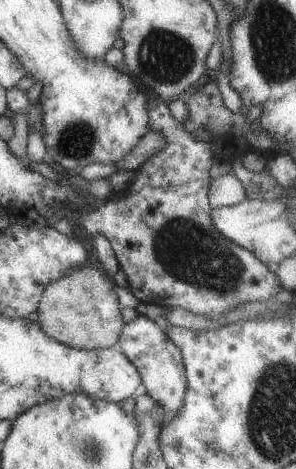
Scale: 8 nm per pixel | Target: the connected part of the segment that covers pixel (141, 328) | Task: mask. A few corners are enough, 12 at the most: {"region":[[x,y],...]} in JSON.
{"region":[[140,314],[112,347],[142,391],[178,414],[187,389],[180,349]]}

